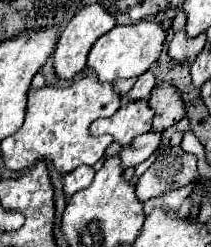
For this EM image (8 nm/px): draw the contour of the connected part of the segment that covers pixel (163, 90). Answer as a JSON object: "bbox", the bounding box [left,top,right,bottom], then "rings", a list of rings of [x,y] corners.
{"bbox":[149,84,185,132],"rings":[[[171,84],[157,86],[149,96],[149,106],[155,110],[151,132],[167,130],[169,126],[175,126],[185,116],[183,102]]]}

